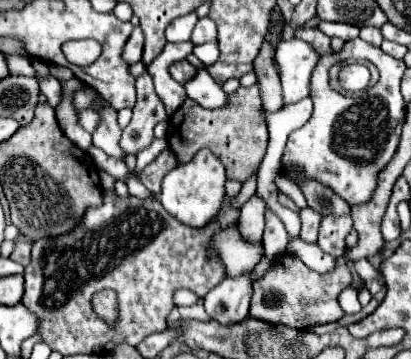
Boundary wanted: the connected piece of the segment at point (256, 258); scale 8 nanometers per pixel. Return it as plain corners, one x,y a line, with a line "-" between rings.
228,226
218,232
212,240
212,252
216,252
224,264
228,276
240,276
242,272
252,272
260,262
264,248
262,242
248,244
240,238
238,226

